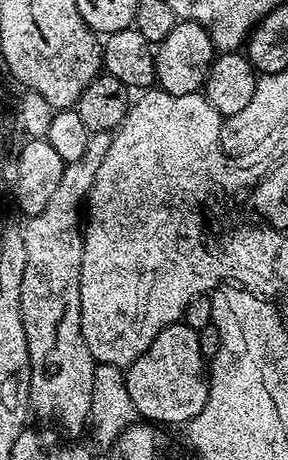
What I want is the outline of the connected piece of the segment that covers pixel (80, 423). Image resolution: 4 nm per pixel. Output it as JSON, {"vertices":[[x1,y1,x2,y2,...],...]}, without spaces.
{"vertices":[[96,131,91,134,88,145,84,149,84,153,76,161,67,163,64,169,64,177,60,177,60,182,56,188,56,194,53,195,48,205,44,205,44,213,29,216,25,220,26,231,21,232,24,246,28,249,28,262,24,268,24,285,22,286,22,320,24,321,24,333,27,334,27,347,30,354,30,364,28,366,28,400,29,406,32,408,33,414,36,416,43,415,46,419,51,419,63,432,66,431,82,431,87,430,90,422,90,410,92,409,92,383,95,361,92,353,88,349,88,341,84,341,84,333,82,332,82,318,80,317,80,277,82,276,82,244,84,242,84,204,90,198,90,191,94,188,96,181,96,172,100,170,100,165,104,162,104,157,108,153,108,145,112,138,109,131]]}

